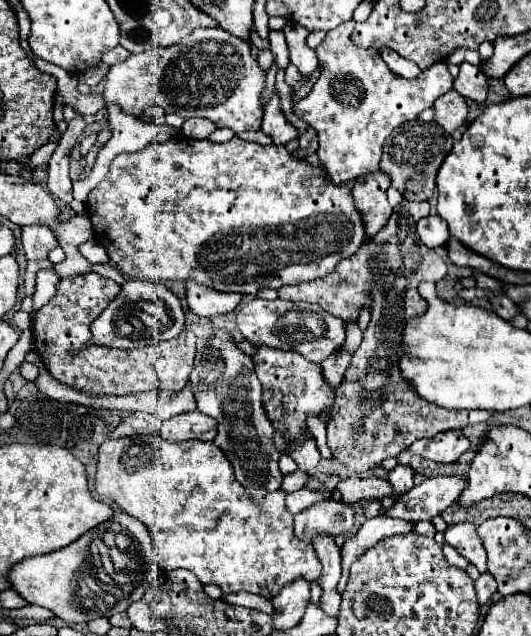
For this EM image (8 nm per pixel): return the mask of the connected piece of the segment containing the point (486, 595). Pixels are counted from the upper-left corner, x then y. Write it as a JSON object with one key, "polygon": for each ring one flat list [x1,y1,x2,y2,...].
{"polygon":[[491,573,481,575,481,577,475,581,475,593,477,593,477,603,479,603,479,607,483,607,483,605,493,597,495,591,497,591,497,583,493,581,493,575,491,575]]}

